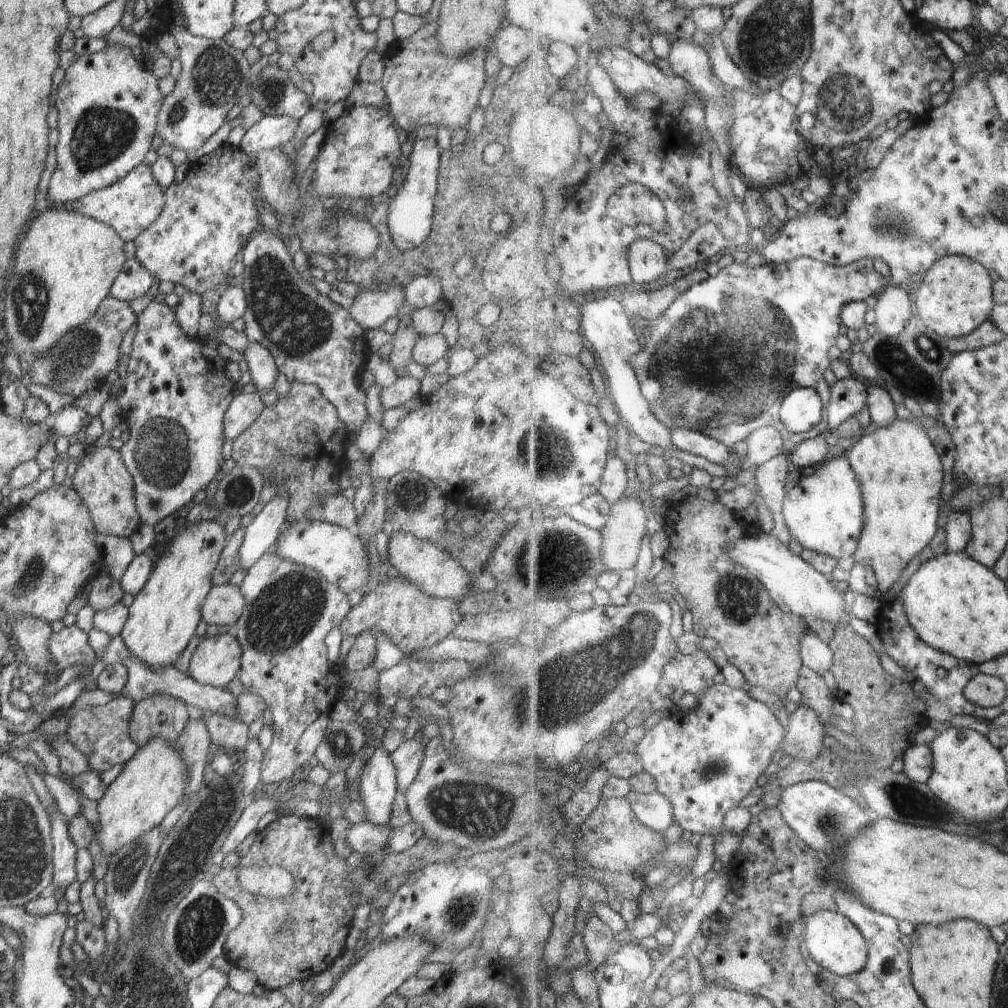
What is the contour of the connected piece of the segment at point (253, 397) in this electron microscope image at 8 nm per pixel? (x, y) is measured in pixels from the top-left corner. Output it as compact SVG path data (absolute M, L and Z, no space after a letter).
M238 392L226 410L224 437L227 444L241 436L258 419L265 408L258 392Z

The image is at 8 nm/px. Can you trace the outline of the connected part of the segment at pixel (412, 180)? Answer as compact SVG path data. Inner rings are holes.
M417 139L409 157L411 168L405 184L393 197L387 211L387 230L400 251L419 248L428 240L432 230L432 217L437 196L441 150L436 139Z

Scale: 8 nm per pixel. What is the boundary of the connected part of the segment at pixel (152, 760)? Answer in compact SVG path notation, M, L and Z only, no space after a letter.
M153 739L139 747L98 801L100 821L96 830L102 853L110 858L120 848L138 841L140 836L145 836L152 828L160 827L164 818L182 802L186 786L187 771L175 744L168 745L161 739Z

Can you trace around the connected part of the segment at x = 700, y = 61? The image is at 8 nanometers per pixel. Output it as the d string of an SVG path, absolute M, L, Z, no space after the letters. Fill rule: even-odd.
M672 40L673 48L671 56L672 68L676 75L686 78L696 89L702 94L702 98L706 100L708 128L712 132L712 136L721 150L721 154L728 160L731 158L729 148L729 135L727 132L733 127L735 122L735 97L726 95L724 92L724 84L713 74L713 65L707 46L696 44L696 42L688 40Z

